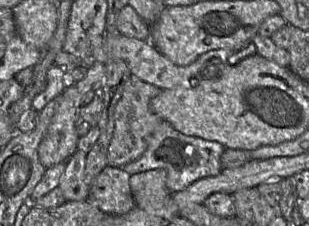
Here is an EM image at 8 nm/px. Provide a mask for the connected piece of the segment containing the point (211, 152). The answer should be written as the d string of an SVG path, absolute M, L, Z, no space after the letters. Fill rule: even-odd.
M161 121L153 131L142 156L121 168L130 176L153 169L164 169L167 172L167 188L175 193L185 190L200 179L217 176L222 171L220 158L224 150L225 147L219 142L187 136L167 121Z

